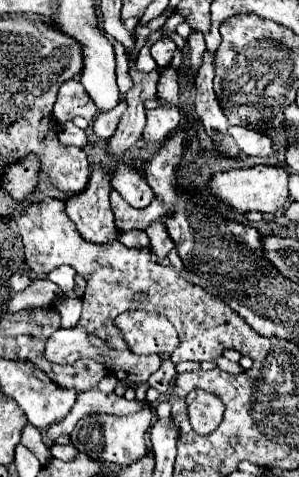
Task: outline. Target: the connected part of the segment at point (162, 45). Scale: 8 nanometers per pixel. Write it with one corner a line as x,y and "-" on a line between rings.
170,37
158,39
158,41
152,45
152,49
150,49
150,53
152,53
152,57
154,57
154,61
156,61
156,65
158,65
160,69
170,65
170,61
172,61
172,57
174,57
174,51
176,51
176,43
174,43

